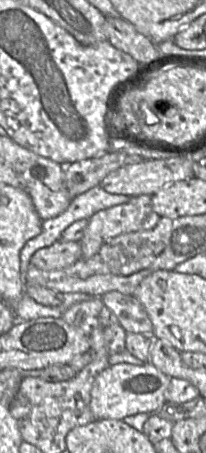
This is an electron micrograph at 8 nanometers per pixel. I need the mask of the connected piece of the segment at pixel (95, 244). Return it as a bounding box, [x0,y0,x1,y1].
[80,195,160,259]

